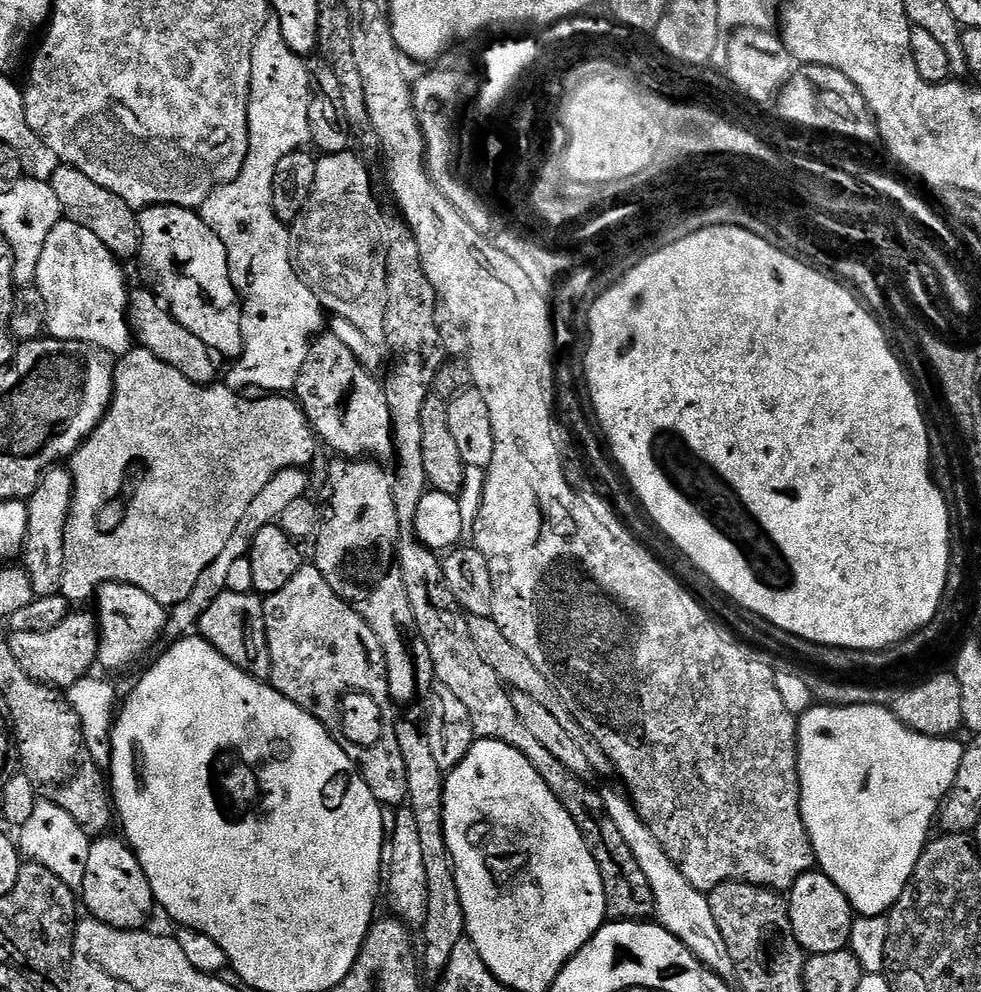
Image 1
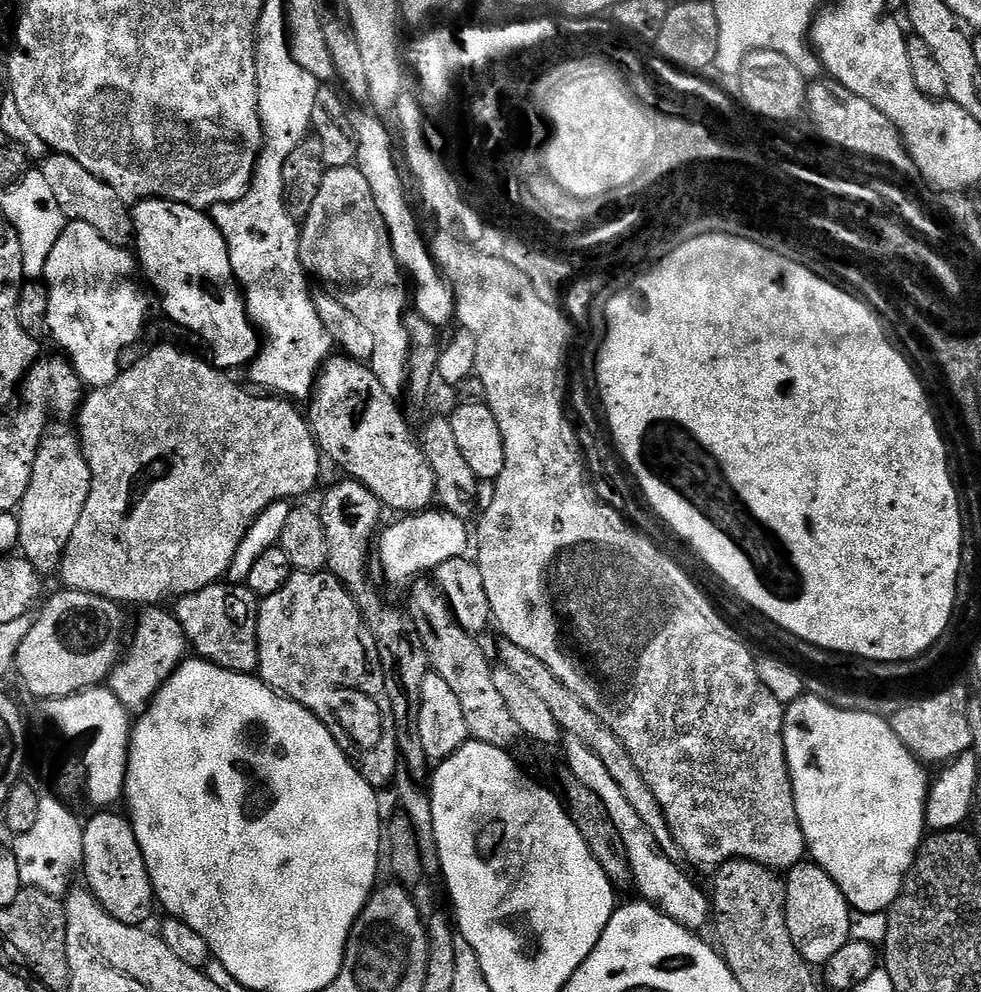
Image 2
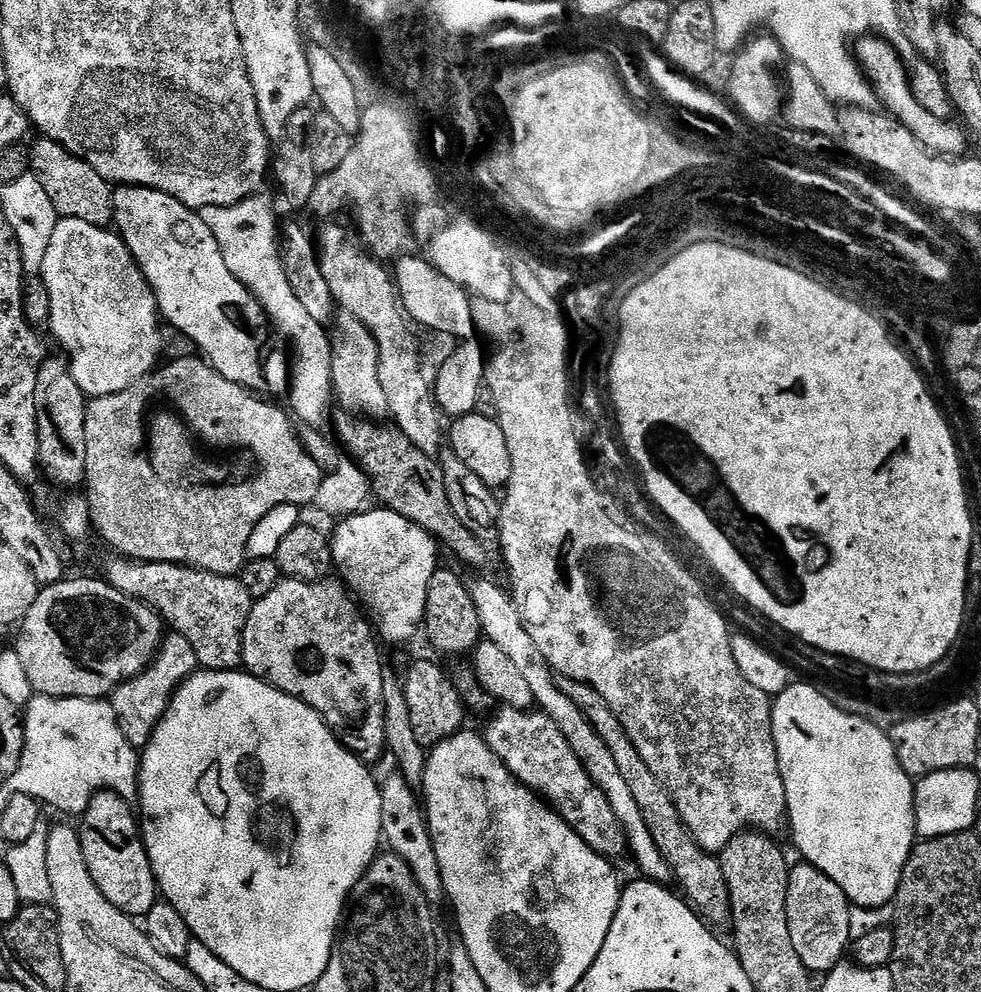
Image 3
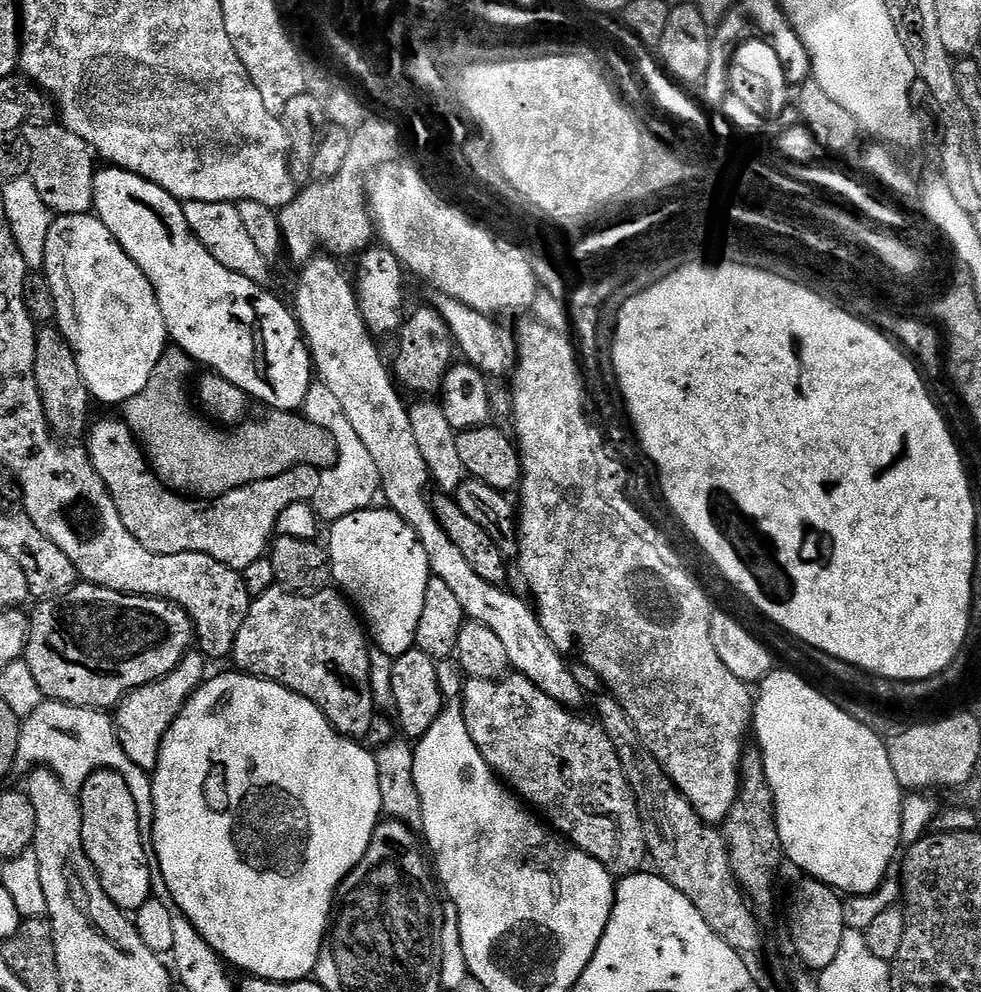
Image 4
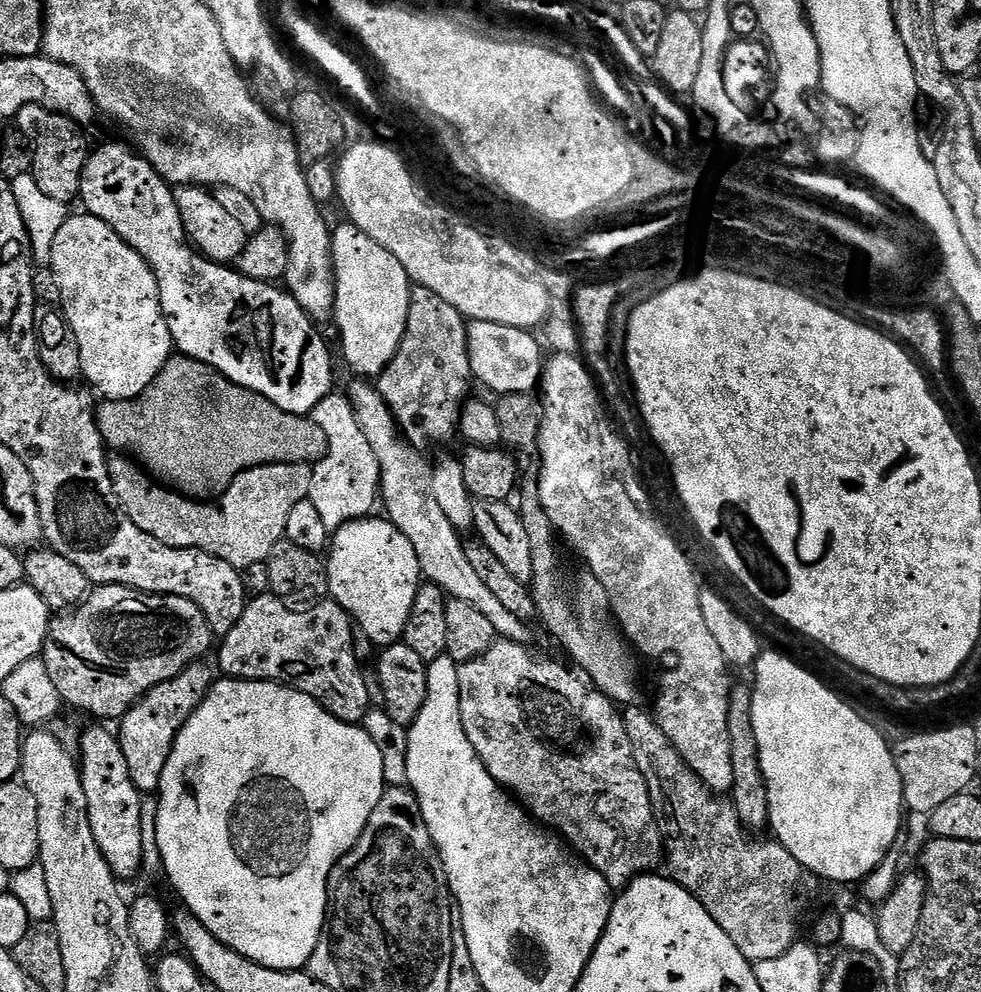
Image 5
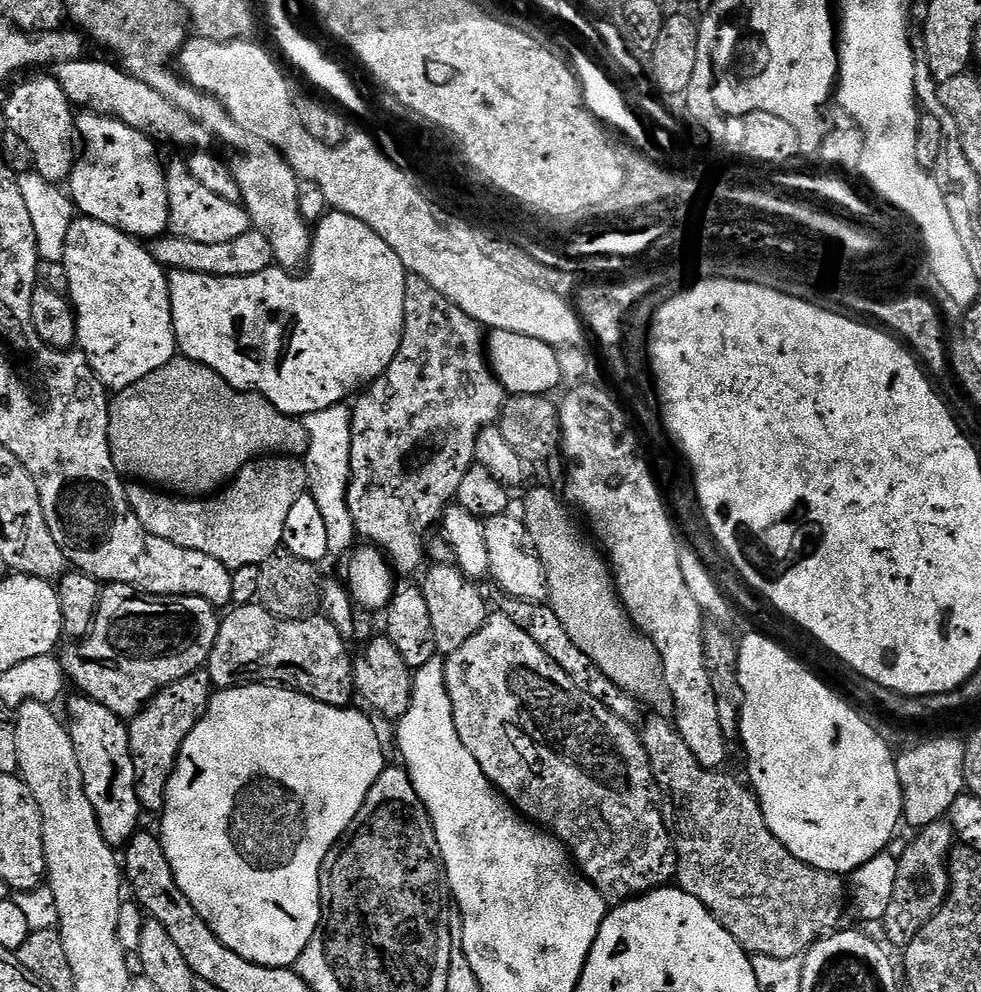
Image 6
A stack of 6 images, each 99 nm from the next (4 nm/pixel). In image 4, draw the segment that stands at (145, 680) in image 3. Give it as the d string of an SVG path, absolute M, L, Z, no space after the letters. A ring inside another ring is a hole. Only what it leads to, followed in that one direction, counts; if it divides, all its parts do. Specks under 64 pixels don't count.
M189 650L169 676L134 690L116 705L114 719L118 742L122 742L122 750L126 750L126 758L130 758L134 766L149 774L155 772L164 736L186 706L186 702L192 697L193 692L204 685L209 675L208 667L210 664L203 652Z

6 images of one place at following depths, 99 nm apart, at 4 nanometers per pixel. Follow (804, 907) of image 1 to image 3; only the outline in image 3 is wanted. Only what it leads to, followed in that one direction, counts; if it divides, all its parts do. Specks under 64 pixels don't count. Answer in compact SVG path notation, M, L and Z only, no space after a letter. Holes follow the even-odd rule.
M807 862L796 863L789 869L787 884L787 918L790 922L790 938L793 939L794 950L809 972L827 974L843 963L845 952L850 948L850 909L852 903L846 898L845 891L832 879L827 878L820 870Z

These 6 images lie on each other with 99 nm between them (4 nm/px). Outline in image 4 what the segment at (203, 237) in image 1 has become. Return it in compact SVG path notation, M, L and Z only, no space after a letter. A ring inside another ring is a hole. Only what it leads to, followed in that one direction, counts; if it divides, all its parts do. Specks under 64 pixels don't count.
M104 166L97 171L94 178L94 202L92 207L95 215L99 216L101 222L106 226L106 230L110 230L110 234L114 234L114 238L120 243L122 250L126 250L126 254L130 254L130 258L134 258L138 270L142 270L142 274L146 274L146 278L158 298L158 306L162 310L166 330L171 343L175 347L182 349L197 365L205 364L203 366L205 369L217 372L222 378L234 382L234 386L238 386L253 401L261 400L262 403L268 404L264 406L269 409L277 412L295 412L303 409L306 394L312 383L314 383L314 365L312 351L308 349L308 344L304 341L304 331L300 328L299 322L296 321L295 311L289 305L287 308L274 293L267 292L269 290L267 287L256 284L242 274L234 274L234 270L226 270L226 266L222 266L222 262L218 262L218 258L214 258L214 254L210 254L206 250L206 246L202 246L202 242L198 242L198 238L190 230L190 226L186 222L184 204L181 201L176 200L166 190L162 190L162 186L158 186L130 170Z

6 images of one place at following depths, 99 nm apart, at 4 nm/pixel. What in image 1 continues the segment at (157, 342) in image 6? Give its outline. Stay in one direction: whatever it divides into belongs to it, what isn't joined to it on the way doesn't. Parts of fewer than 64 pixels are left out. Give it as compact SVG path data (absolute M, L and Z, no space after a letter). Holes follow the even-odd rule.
M61 218L50 230L50 238L46 238L46 246L42 246L42 256L38 258L38 270L34 286L42 294L46 302L46 332L54 340L77 340L83 344L91 344L93 348L112 358L127 354L133 347L134 337L128 326L128 297L130 287L124 277L125 265L101 240L86 226L78 226L78 222Z

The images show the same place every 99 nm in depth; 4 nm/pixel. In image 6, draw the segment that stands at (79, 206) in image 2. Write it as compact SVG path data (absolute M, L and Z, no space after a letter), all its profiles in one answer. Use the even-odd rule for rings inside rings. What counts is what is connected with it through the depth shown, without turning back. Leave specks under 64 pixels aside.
M51 75L22 81L4 104L3 123L30 146L35 172L53 182L67 181L72 175L72 168L78 159L77 119L74 106L66 98L62 86Z

